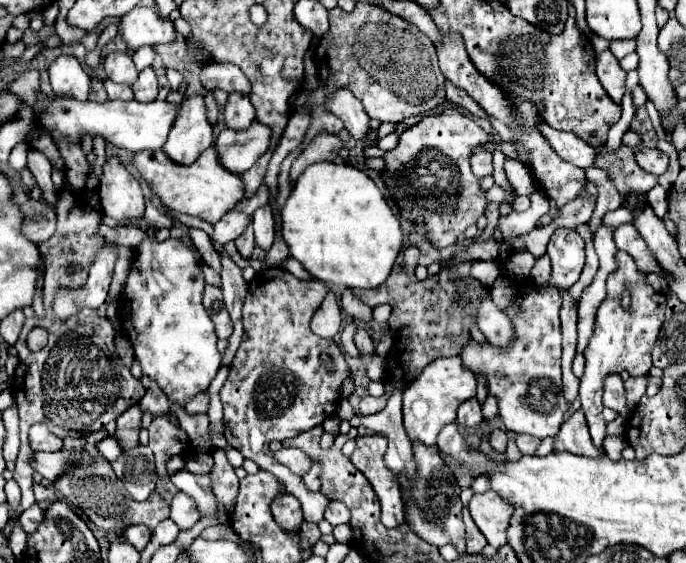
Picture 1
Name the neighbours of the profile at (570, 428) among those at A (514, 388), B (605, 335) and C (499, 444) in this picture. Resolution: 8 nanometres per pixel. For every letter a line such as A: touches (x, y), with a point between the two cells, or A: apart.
A: touches (560, 428)
B: touches (588, 429)
C: apart

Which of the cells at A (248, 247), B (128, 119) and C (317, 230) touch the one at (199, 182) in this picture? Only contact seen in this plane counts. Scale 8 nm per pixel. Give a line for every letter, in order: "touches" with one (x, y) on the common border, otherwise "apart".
A: apart
B: touches (148, 149)
C: apart

